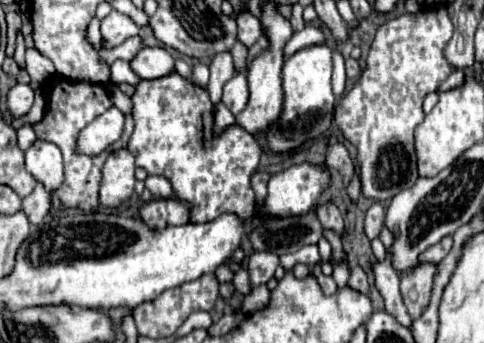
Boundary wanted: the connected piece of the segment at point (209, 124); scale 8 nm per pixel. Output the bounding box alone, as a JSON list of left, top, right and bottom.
[128,72,260,222]

